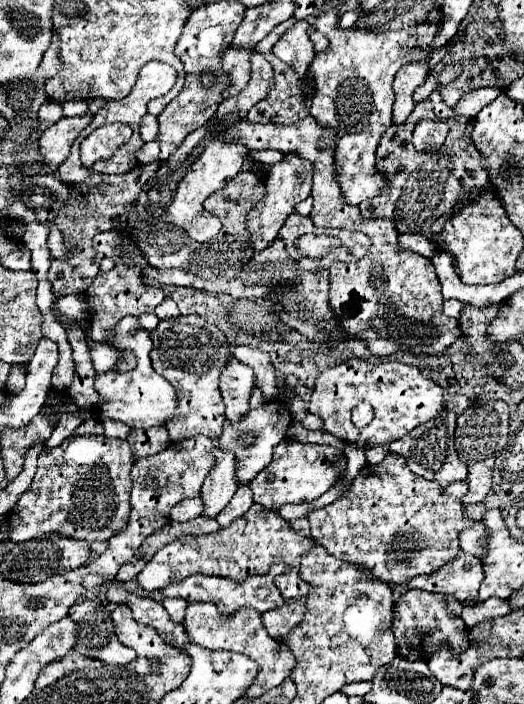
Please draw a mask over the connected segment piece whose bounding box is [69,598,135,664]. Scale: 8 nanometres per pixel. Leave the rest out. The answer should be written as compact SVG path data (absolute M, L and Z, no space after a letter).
M77 600L71 610L71 618L85 618L77 622L75 650L83 656L99 658L109 664L129 664L135 660L135 652L125 648L115 638L111 620L111 606L99 600Z

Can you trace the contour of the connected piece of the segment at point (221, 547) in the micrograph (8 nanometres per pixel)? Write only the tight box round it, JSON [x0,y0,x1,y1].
[137,504,317,598]

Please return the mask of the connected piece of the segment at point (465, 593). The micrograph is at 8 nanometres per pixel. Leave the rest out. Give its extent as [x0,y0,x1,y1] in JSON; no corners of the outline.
[407,552,483,606]

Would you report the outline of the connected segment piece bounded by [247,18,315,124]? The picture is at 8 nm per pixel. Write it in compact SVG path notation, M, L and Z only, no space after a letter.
M289 18L287 22L275 26L275 28L255 46L255 50L261 52L261 54L271 62L275 74L273 74L273 96L271 96L271 90L269 90L267 98L265 98L263 102L257 102L257 104L249 110L247 120L251 120L251 122L257 122L257 124L271 124L271 122L273 122L273 124L293 124L293 122L305 118L305 116L309 114L309 110L311 110L311 100L313 100L313 92L315 92L315 88L313 88L313 78L311 78L311 76L299 78L285 62L281 62L281 60L273 54L275 42L277 42L277 40L281 38L281 34L283 34L287 28L291 28L293 24L295 24L295 20Z

